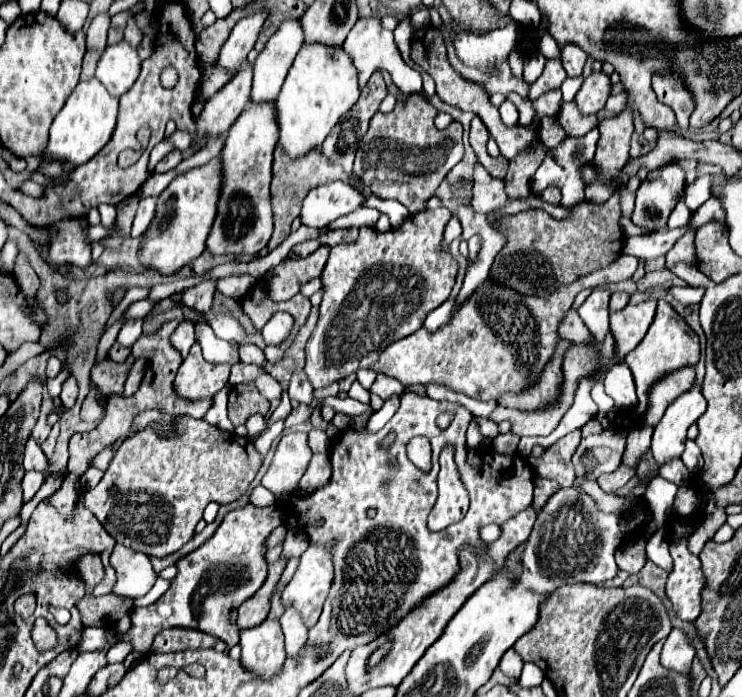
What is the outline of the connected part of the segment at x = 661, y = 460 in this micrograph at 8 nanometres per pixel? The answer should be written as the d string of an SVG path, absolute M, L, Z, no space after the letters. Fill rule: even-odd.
M693 386L687 394L681 394L669 404L663 420L655 426L651 440L651 452L657 468L673 458L681 458L687 442L687 430L705 412L705 404L707 402L699 386Z

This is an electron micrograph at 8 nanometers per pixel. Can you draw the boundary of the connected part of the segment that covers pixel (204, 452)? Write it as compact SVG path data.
M177 416L173 420L171 436L161 436L155 432L155 428L147 428L127 438L119 446L101 482L95 488L83 492L83 506L93 512L93 516L117 542L125 544L127 548L151 556L167 556L177 552L195 536L195 526L209 502L219 500L219 504L229 504L241 498L255 478L259 466L261 456L249 438L237 436L233 432L227 434L217 426L207 424L205 420Z

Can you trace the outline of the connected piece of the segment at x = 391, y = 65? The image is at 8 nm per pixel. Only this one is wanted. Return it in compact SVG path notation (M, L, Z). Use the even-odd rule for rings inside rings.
M367 16L367 18L357 20L357 24L353 26L353 30L349 32L349 36L347 36L345 44L343 44L343 50L353 60L353 66L357 68L357 76L359 76L359 86L361 88L367 84L369 76L375 70L387 70L393 76L393 82L397 84L397 88L405 96L415 94L415 92L421 90L421 74L405 64L405 60L401 58L401 52L399 52L399 48L395 44L393 32L383 28L379 18Z

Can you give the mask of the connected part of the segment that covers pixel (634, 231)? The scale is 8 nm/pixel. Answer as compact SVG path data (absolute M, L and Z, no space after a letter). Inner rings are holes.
M622 217L621 220L619 221L619 224L625 235L640 236L651 233L649 232L649 230L647 230L647 228L641 228L641 226L633 224L631 219L628 217Z

